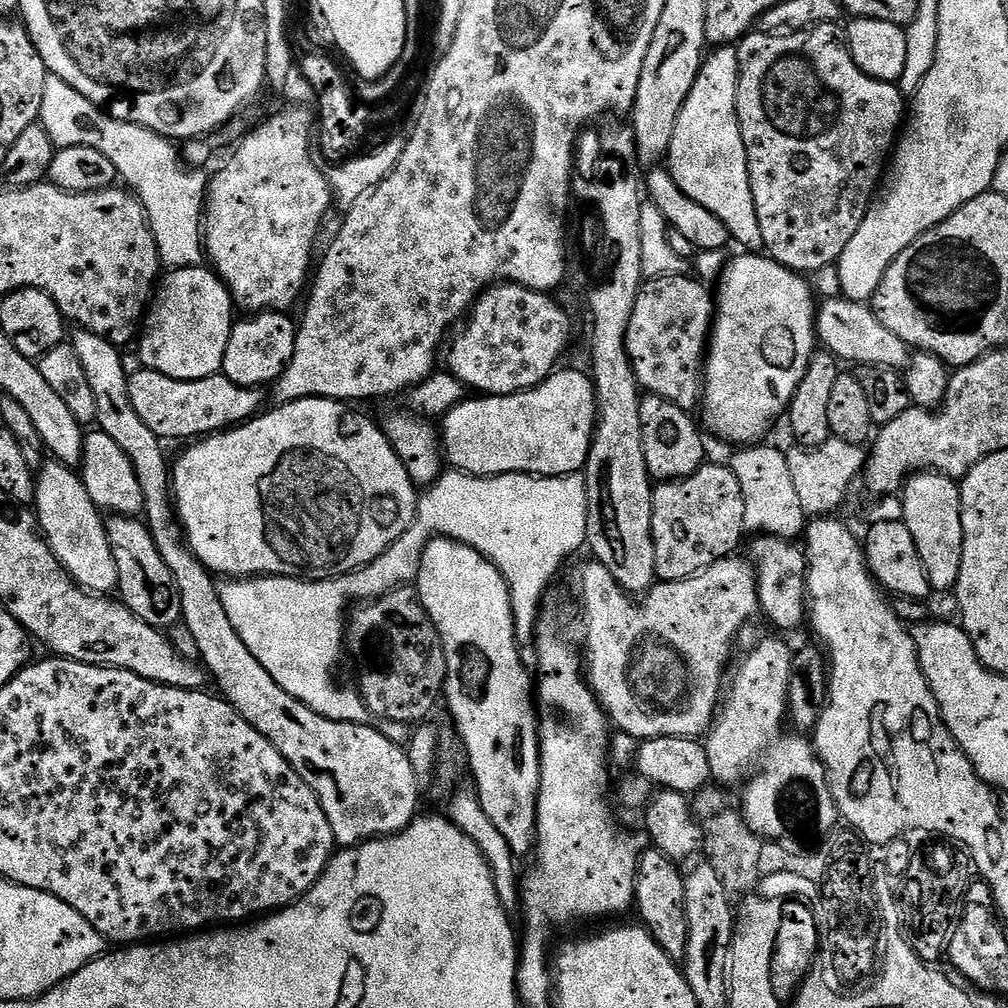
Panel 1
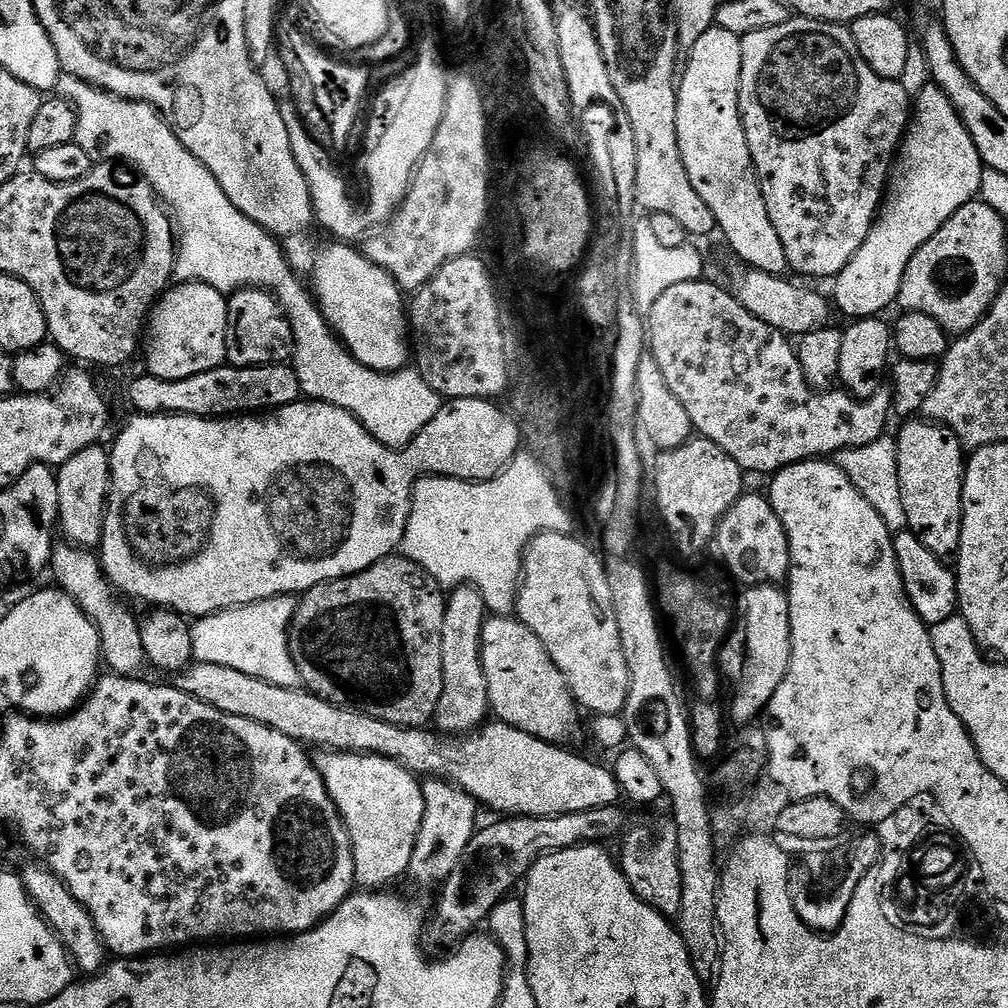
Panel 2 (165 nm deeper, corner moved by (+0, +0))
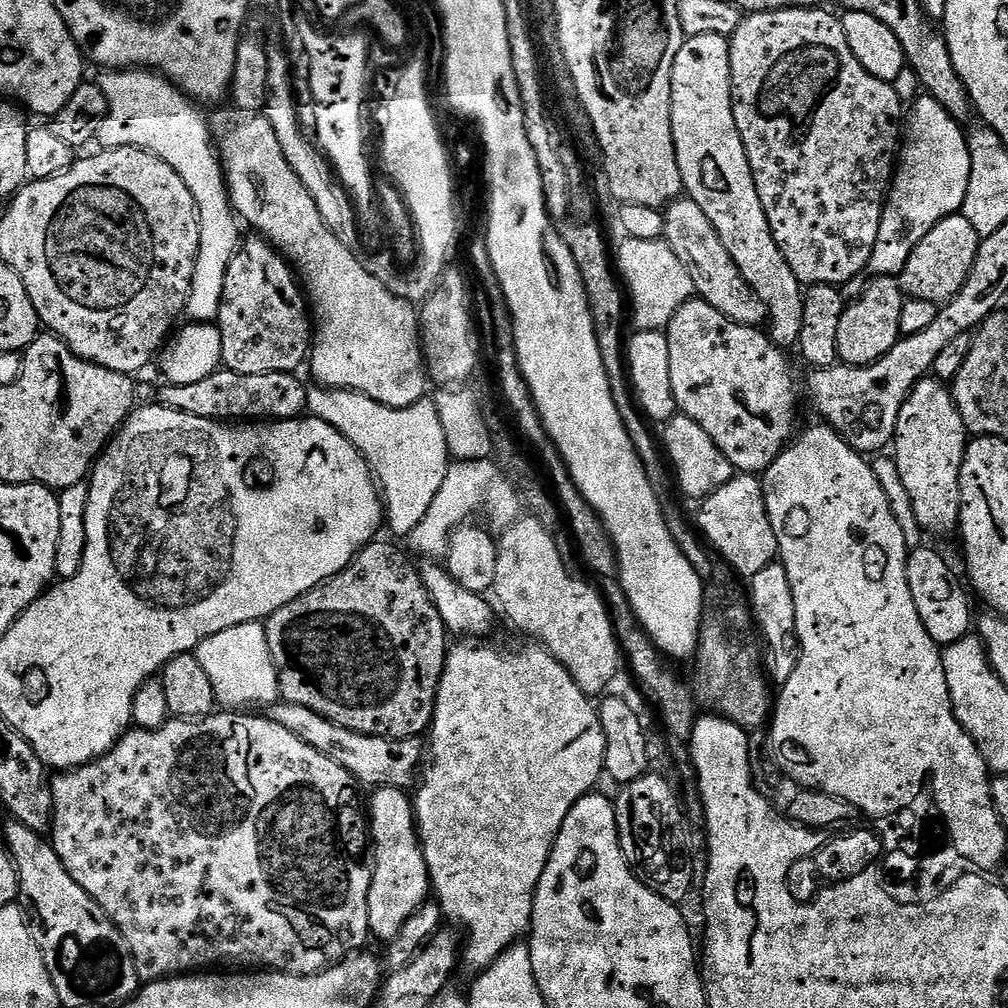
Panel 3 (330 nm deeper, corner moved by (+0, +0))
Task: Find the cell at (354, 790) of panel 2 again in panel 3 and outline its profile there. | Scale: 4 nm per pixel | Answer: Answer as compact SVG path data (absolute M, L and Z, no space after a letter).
M378 788L371 793L370 800L370 840L374 845L374 859L371 861L372 881L368 899L368 930L373 937L383 942L398 938L398 930L406 926L406 920L425 904L430 896L430 881L424 851L420 845L420 835L416 833L416 810L414 800L402 788Z

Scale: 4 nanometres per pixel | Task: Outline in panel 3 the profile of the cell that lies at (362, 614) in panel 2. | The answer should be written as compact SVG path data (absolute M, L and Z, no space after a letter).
M373 542L366 545L352 559L350 566L346 566L346 570L342 570L334 578L312 588L306 594L294 598L294 602L282 606L274 615L269 616L266 621L268 645L276 667L276 677L280 683L280 694L287 703L306 706L306 710L314 710L314 714L322 714L322 718L326 718L346 730L354 730L358 734L370 734L391 740L410 740L423 737L423 732L425 735L432 727L436 695L444 673L444 659L448 657L450 651L450 643L448 644L450 633L444 627L442 618L438 614L438 606L434 606L434 602L422 582L419 567L415 563L412 565L411 558L402 549L395 548L392 544L380 543Z

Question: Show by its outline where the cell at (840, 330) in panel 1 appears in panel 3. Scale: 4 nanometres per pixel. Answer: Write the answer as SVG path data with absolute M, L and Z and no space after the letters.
M687 198L672 201L667 208L663 209L664 234L663 241L678 254L678 262L690 270L690 278L694 278L696 296L701 300L710 302L714 310L722 310L726 318L734 322L744 324L747 328L763 325L766 320L764 304L754 294L754 290L742 278L738 266L730 258L730 250L722 246L722 238L718 238L718 230L706 218L702 206L698 202Z

